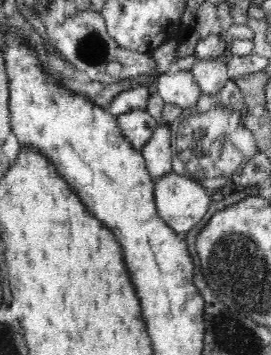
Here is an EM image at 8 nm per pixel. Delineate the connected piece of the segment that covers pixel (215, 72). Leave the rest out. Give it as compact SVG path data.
M224 59L196 60L191 68L201 93L211 94L220 91L230 79Z

